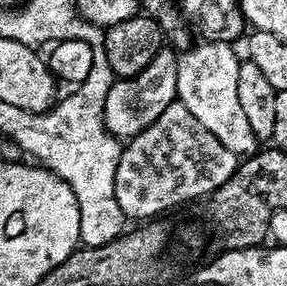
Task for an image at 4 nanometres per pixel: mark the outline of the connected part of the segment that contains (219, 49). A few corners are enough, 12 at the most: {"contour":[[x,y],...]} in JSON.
{"contour":[[206,41],[178,58],[177,100],[228,151],[260,142],[236,92],[240,57]]}

